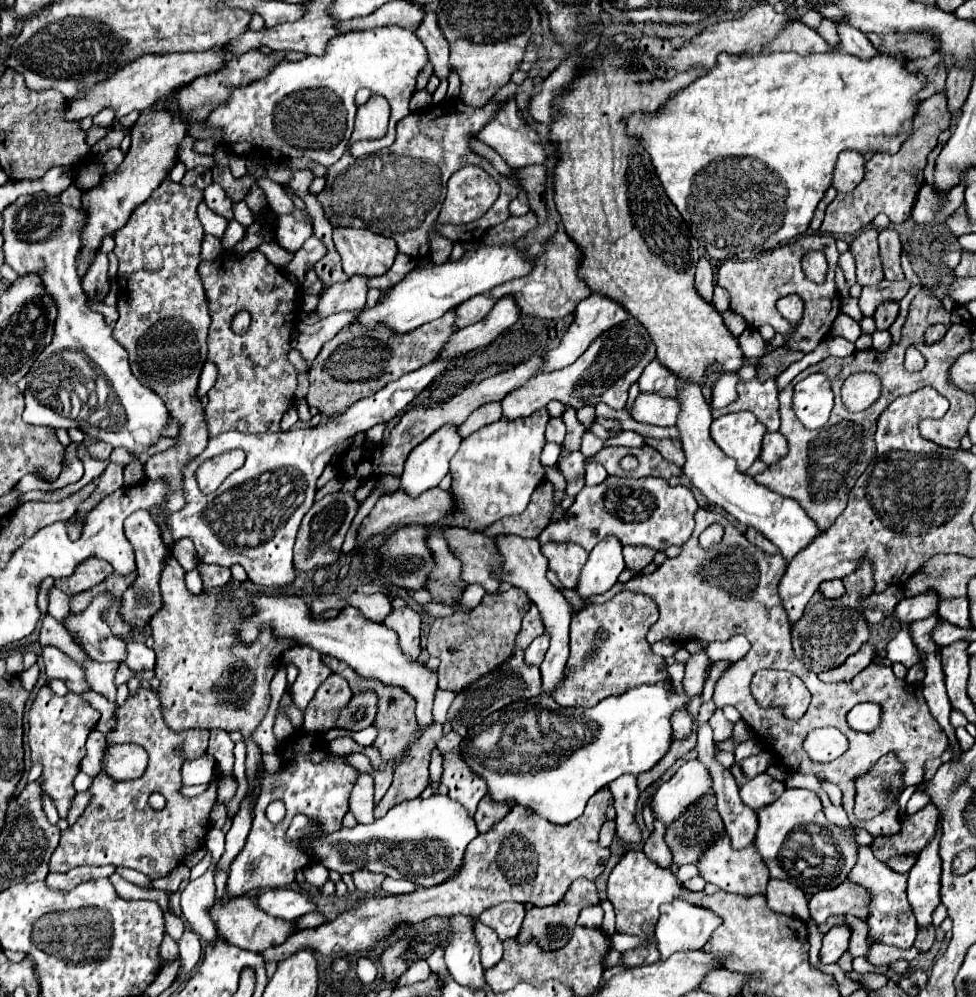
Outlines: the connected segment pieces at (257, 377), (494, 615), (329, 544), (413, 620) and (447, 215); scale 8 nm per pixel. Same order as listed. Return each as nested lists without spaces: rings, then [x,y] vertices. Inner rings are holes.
[[[223,251],[213,261],[201,261],[199,275],[205,283],[205,293],[209,299],[211,327],[207,337],[207,361],[213,361],[219,369],[217,383],[207,393],[209,405],[205,407],[205,423],[209,427],[209,435],[217,437],[225,431],[241,431],[241,433],[277,433],[279,421],[283,413],[295,403],[297,389],[297,373],[289,363],[287,355],[291,351],[291,337],[301,321],[301,287],[285,277],[285,271],[275,267],[263,253],[249,251],[247,255],[231,255]],[[247,309],[253,317],[251,327],[245,335],[235,335],[231,331],[231,319],[237,311]]]
[[[511,587],[505,593],[491,593],[481,599],[481,603],[471,611],[455,611],[449,617],[435,619],[427,651],[433,657],[439,657],[439,689],[461,693],[471,683],[485,677],[499,665],[503,665],[515,649],[515,639],[521,629],[521,619],[527,613],[531,601],[525,591]]]
[[[335,491],[335,493],[325,495],[321,501],[315,501],[313,507],[303,517],[299,533],[297,533],[297,543],[293,549],[295,567],[299,571],[309,571],[313,567],[325,567],[325,565],[337,563],[343,539],[351,527],[351,521],[357,509],[359,509],[357,499],[347,491]]]
[[[413,607],[393,609],[387,615],[385,625],[391,627],[393,631],[397,631],[397,635],[399,635],[399,647],[403,649],[403,653],[407,653],[411,659],[417,659],[421,655],[421,647],[419,647],[421,615]]]
[[[467,165],[447,181],[447,197],[437,217],[437,225],[475,221],[495,203],[497,197],[497,181],[479,165]]]

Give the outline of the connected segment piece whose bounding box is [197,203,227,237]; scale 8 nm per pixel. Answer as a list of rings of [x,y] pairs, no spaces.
[[[199,203],[199,207],[197,207],[197,217],[199,217],[199,221],[203,223],[205,233],[209,233],[209,235],[221,237],[223,231],[227,229],[227,221],[225,221],[223,217],[219,217],[217,213],[213,213],[205,203]]]

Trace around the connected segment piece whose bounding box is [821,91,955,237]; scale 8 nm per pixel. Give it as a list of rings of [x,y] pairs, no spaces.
[[[935,93],[929,99],[925,99],[919,105],[917,117],[915,117],[915,127],[913,135],[901,145],[899,153],[889,155],[889,153],[875,153],[867,163],[865,163],[865,177],[863,181],[847,195],[837,195],[827,211],[825,219],[821,223],[821,233],[829,235],[853,235],[861,231],[865,225],[869,225],[879,213],[889,215],[891,223],[903,223],[905,219],[911,217],[911,207],[913,201],[923,187],[923,169],[925,169],[925,159],[937,145],[937,137],[941,131],[951,127],[951,121],[955,117],[947,109],[947,97],[945,93]]]

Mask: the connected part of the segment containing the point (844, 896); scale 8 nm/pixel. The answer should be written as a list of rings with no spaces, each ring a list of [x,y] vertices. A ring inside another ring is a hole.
[[[843,881],[833,889],[825,889],[809,895],[809,913],[817,925],[825,923],[829,915],[849,913],[859,919],[865,919],[867,901],[869,901],[869,893],[865,889],[859,889],[849,881]]]

